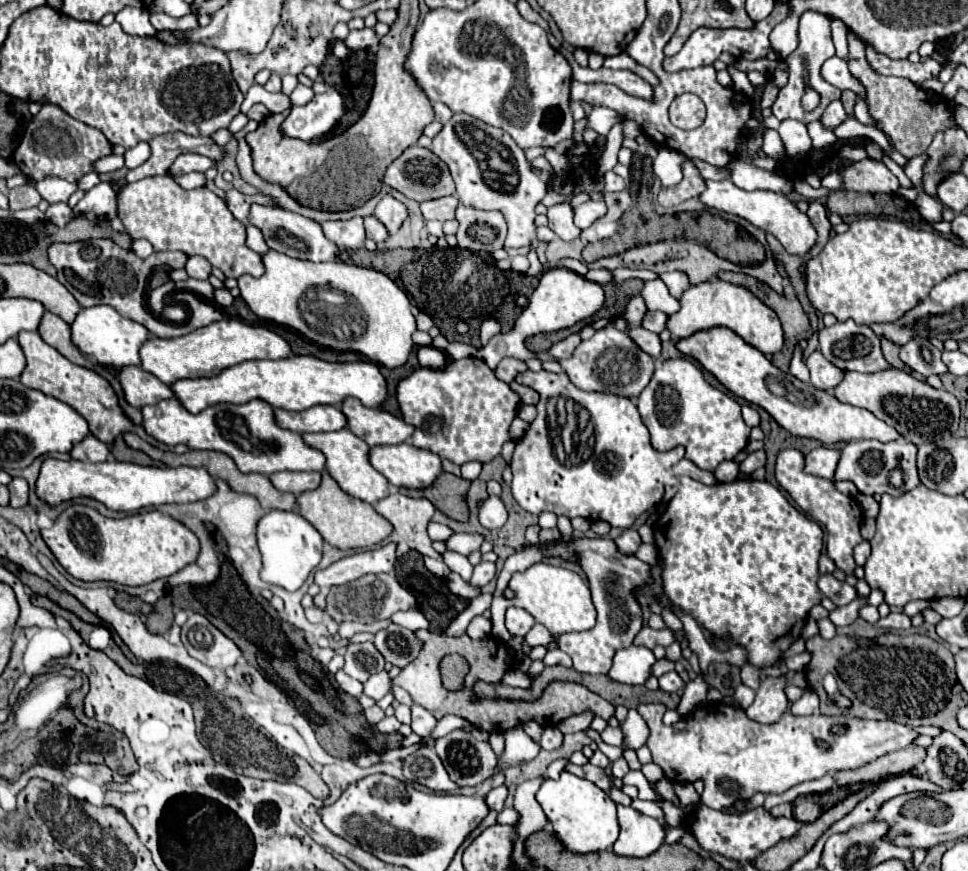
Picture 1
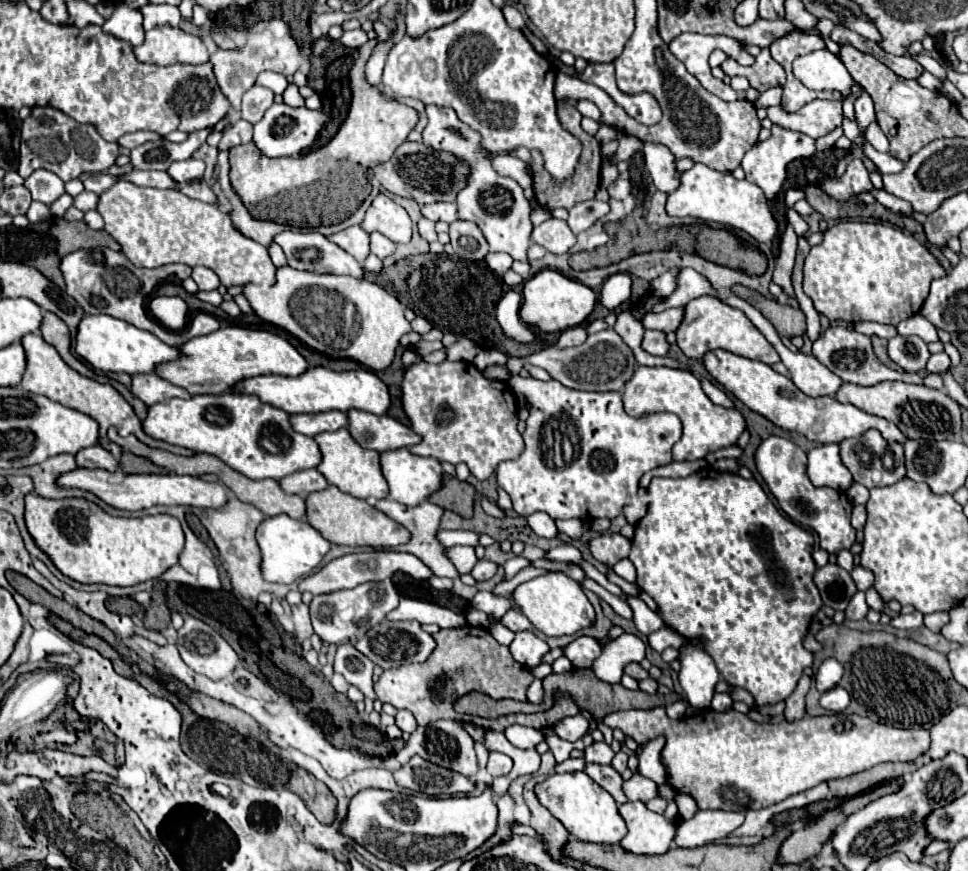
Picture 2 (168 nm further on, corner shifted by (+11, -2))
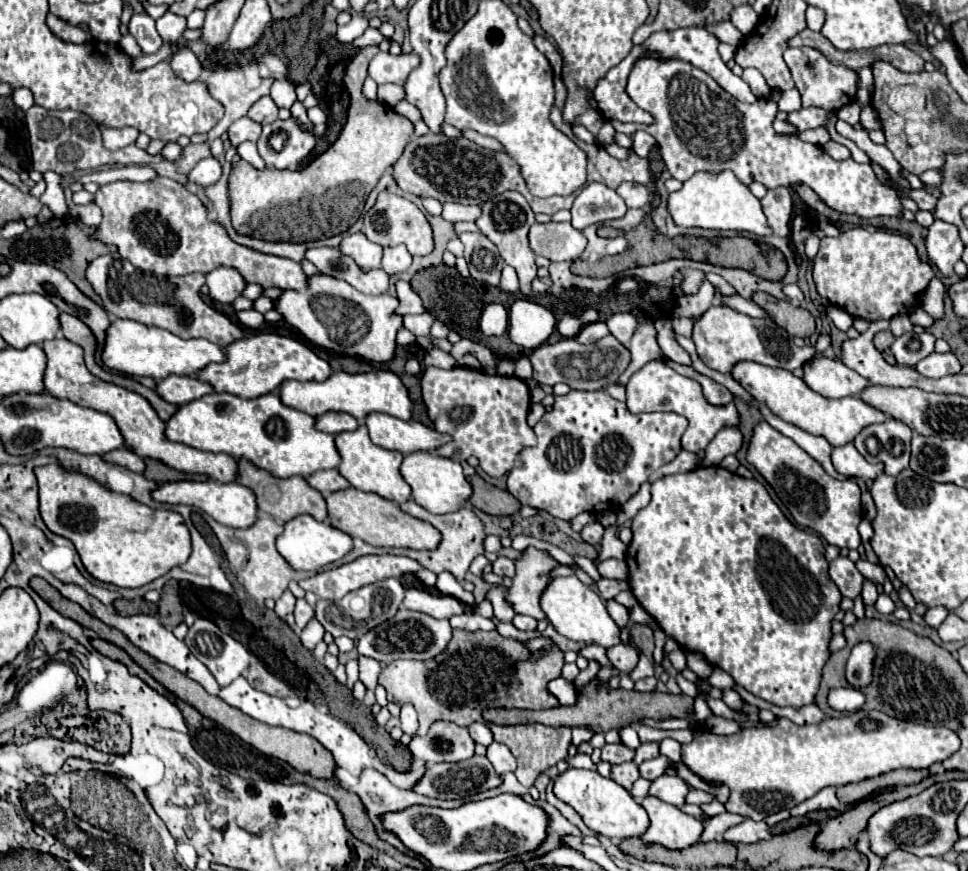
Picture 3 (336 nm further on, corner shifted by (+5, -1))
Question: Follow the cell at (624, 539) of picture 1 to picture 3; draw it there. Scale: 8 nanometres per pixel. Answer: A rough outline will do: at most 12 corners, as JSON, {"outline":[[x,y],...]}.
{"outline":[[598,521],[584,527],[584,541],[596,545],[602,541],[604,527]]}

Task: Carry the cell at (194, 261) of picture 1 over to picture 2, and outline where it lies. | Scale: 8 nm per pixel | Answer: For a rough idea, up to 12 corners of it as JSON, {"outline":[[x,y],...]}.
{"outline":[[206,266],[192,268],[200,290],[216,290],[218,276]]}

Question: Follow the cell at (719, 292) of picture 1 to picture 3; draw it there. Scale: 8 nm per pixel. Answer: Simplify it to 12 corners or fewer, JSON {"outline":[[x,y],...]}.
{"outline":[[712,305],[692,341],[706,367],[740,361],[794,371],[820,347],[796,347],[772,319]]}

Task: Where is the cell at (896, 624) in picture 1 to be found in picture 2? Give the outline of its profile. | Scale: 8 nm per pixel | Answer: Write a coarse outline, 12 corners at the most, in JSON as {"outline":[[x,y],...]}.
{"outline":[[922,612],[898,614],[890,622],[894,628],[912,630],[922,626]]}

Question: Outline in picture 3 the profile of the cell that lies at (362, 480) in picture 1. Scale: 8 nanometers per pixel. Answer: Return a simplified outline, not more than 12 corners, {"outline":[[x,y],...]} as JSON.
{"outline":[[366,425],[336,435],[352,487],[402,505],[404,455],[374,445]]}

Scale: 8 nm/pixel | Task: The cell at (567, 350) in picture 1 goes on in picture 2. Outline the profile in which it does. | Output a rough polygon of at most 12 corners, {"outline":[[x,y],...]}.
{"outline":[[584,326],[560,334],[556,348],[578,346],[586,340]]}

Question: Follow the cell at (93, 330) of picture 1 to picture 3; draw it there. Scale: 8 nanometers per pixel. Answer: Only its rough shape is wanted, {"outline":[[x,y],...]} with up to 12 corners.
{"outline":[[112,321],[108,369],[132,377],[196,375],[222,363],[208,339]]}

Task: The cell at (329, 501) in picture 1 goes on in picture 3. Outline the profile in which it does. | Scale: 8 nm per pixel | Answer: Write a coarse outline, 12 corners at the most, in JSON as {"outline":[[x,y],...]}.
{"outline":[[354,487],[326,497],[332,525],[374,547],[436,549],[440,531]]}

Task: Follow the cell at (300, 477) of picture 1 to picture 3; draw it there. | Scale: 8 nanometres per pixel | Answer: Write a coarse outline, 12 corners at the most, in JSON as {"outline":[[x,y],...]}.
{"outline":[[338,469],[318,471],[306,479],[322,495],[348,489]]}

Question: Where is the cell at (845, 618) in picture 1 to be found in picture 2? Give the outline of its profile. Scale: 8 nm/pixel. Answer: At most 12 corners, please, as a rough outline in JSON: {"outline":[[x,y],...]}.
{"outline":[[856,592],[844,610],[846,620],[862,620],[868,614],[864,592]]}

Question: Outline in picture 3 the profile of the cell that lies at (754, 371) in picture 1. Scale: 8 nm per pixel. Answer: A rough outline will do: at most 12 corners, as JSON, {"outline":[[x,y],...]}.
{"outline":[[754,361],[732,377],[774,415],[832,447],[886,415],[860,397],[824,399]]}

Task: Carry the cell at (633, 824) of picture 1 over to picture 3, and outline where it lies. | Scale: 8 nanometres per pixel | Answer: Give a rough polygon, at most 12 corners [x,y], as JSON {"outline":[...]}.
{"outline":[[658,797],[642,799],[646,843],[686,849],[700,841],[702,819]]}

